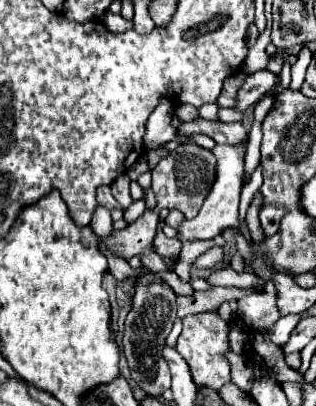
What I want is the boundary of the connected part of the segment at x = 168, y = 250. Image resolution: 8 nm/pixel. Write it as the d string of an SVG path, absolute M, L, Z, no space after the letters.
M161 219L161 221L159 221L157 237L155 237L155 241L153 241L153 247L155 247L155 251L157 251L162 258L177 260L181 251L181 243L179 243L177 239L169 239L169 237L163 233L163 225L165 225L165 221Z

